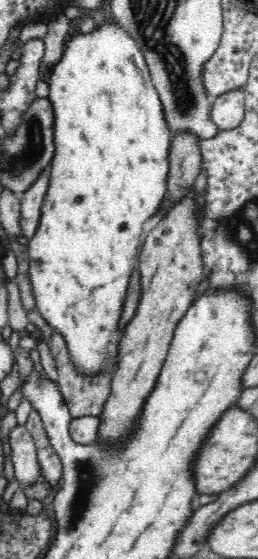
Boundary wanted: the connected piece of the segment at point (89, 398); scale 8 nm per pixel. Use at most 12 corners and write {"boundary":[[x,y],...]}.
{"boundary":[[60,335],[47,343],[72,418],[101,416],[111,378],[74,372]]}

